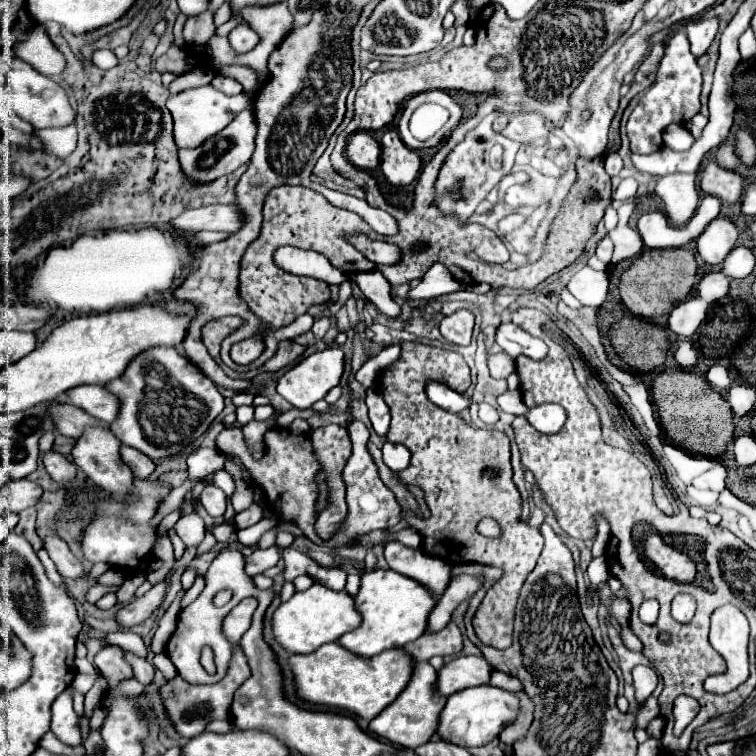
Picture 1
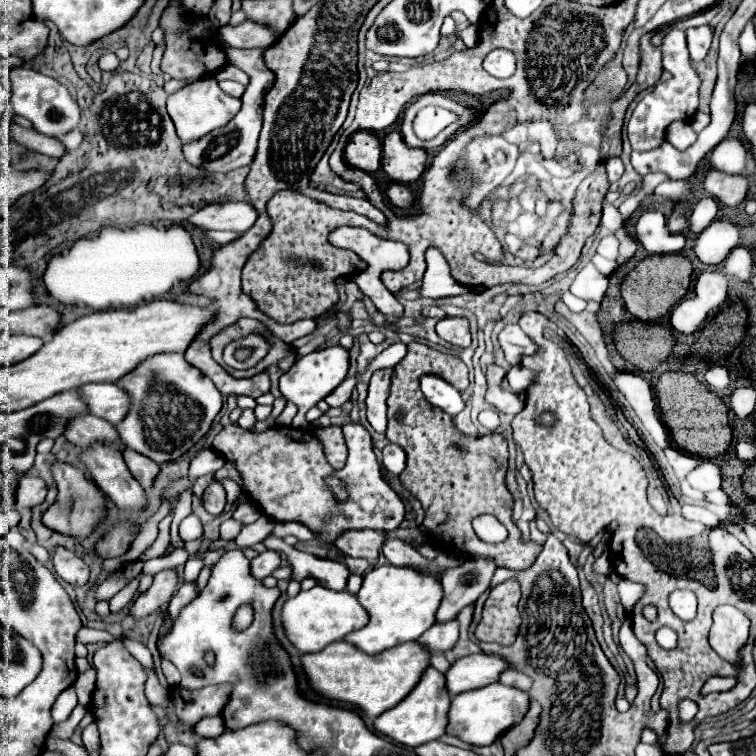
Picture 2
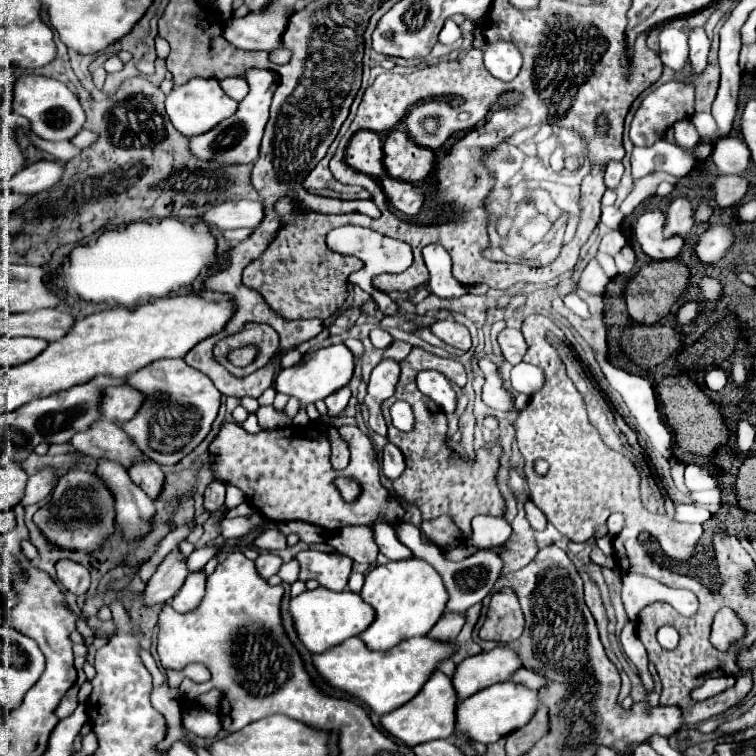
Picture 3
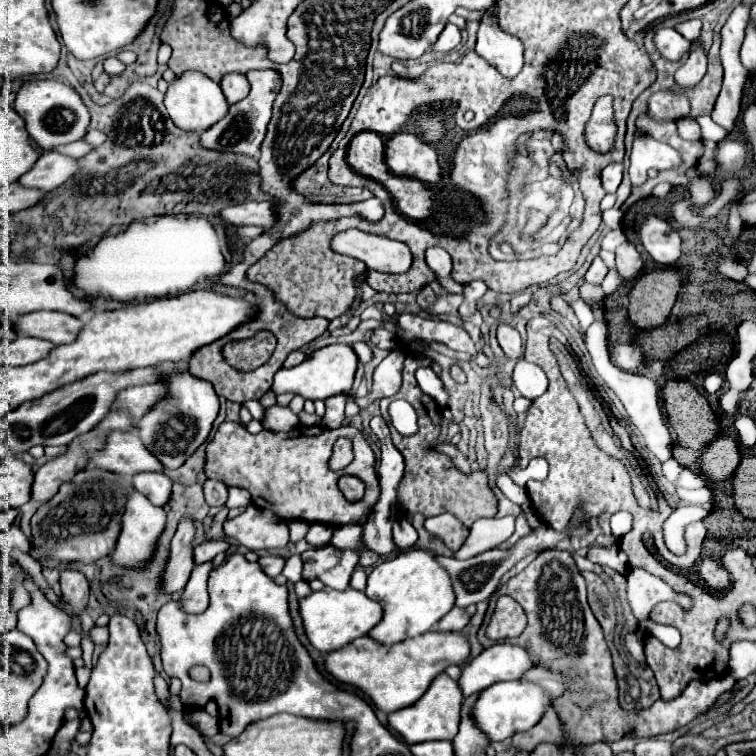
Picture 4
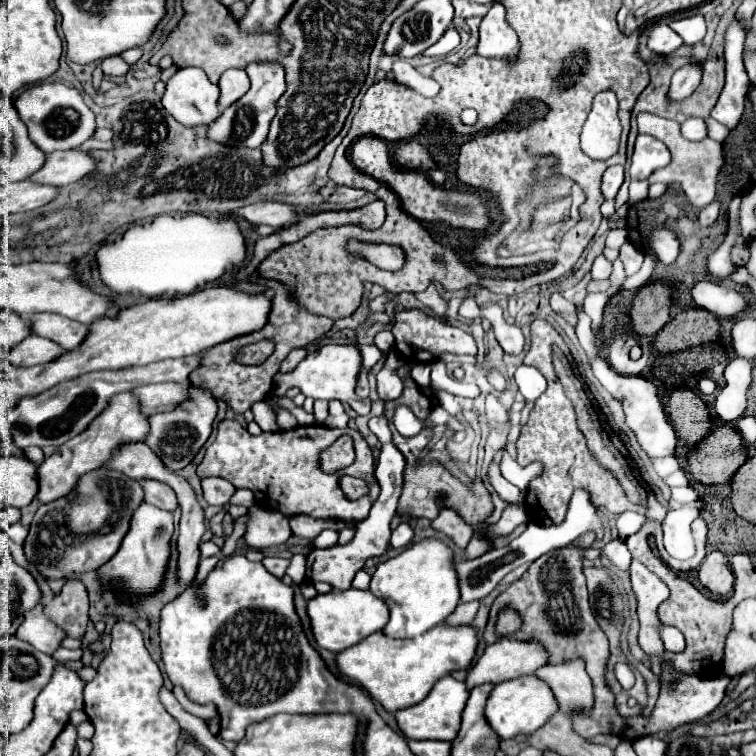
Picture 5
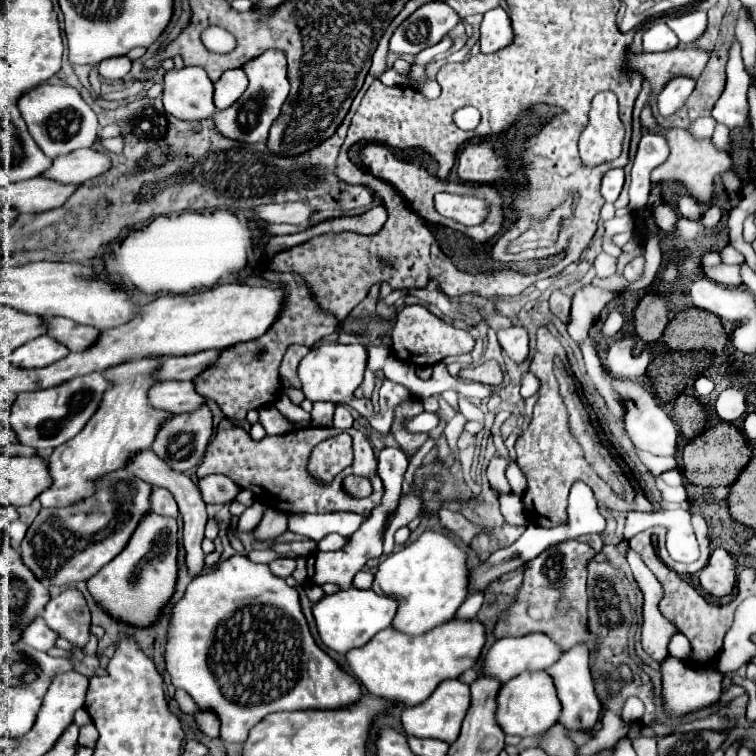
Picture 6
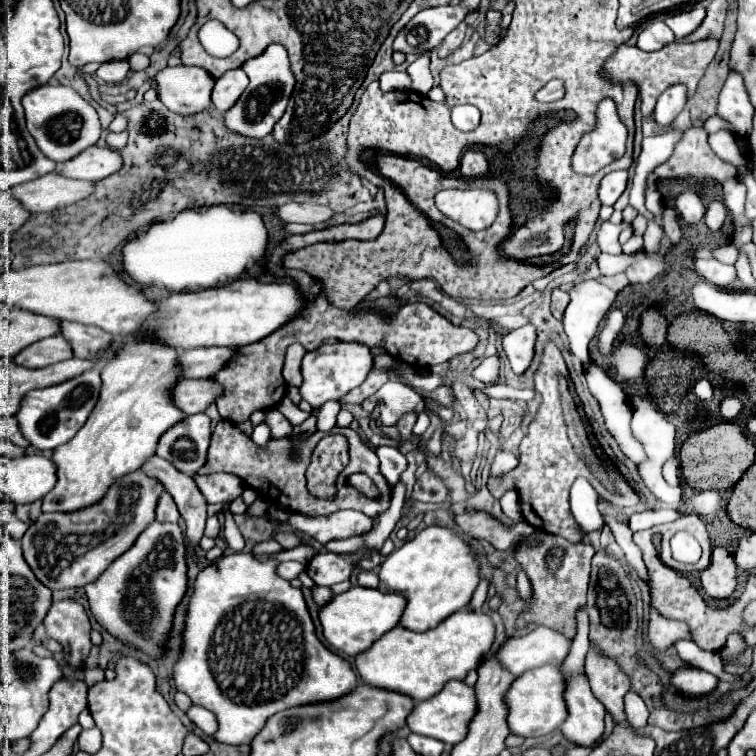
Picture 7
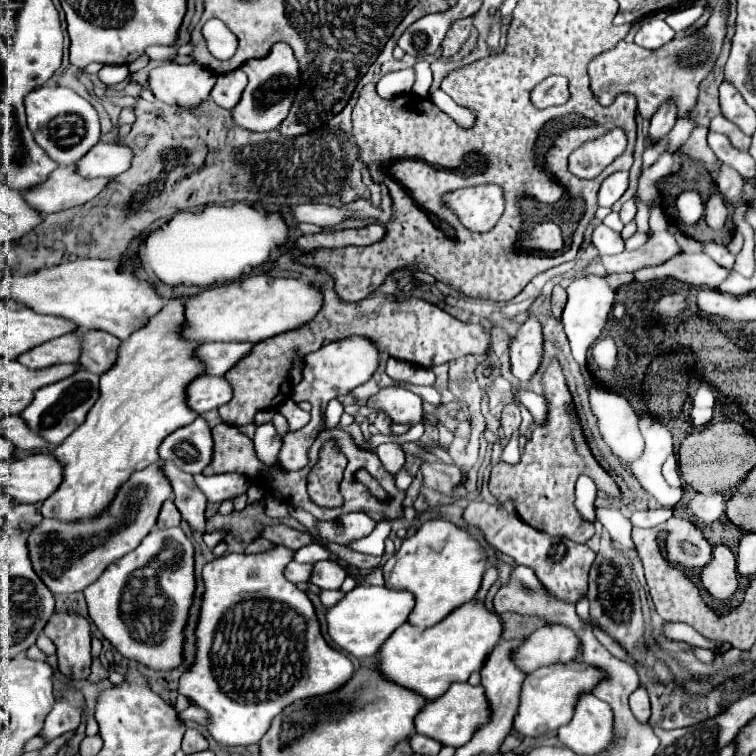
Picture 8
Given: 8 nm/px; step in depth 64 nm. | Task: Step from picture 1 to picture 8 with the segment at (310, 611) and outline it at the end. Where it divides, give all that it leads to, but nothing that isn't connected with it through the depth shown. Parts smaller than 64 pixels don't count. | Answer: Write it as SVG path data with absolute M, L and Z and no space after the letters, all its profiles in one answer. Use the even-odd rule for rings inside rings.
M358 584L354 590L350 590L340 602L336 602L332 608L326 612L326 624L328 624L328 636L332 642L356 656L358 660L370 658L378 652L382 642L406 622L408 614L414 608L414 596L410 592L398 592L398 590L388 590L384 586L366 586Z

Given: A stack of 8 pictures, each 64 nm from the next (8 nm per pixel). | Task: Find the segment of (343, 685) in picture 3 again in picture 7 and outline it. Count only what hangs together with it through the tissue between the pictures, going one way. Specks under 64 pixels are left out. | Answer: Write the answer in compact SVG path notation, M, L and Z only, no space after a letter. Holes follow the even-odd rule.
M458 610L426 632L410 632L402 626L386 632L368 652L354 658L356 670L364 684L406 694L414 702L428 700L448 680L464 680L466 672L478 668L482 656L494 642L494 622L486 614L472 610Z

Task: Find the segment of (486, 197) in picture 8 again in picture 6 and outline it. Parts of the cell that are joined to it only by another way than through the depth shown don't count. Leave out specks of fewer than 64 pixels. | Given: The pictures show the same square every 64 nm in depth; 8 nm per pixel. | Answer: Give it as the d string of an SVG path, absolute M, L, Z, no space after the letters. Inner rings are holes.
M436 194L436 210L442 216L458 220L462 224L480 224L486 216L488 204L474 196L456 196L456 194Z

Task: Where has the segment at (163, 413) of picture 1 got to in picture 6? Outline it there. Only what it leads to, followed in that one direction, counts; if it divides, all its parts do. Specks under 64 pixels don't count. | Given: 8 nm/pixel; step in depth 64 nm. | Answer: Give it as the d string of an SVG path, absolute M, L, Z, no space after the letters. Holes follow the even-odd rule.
M202 404L200 408L196 408L196 412L184 412L184 414L174 414L172 418L164 420L164 424L160 426L156 440L152 442L152 450L172 468L178 472L186 472L190 468L194 468L208 446L208 440L212 436L212 412L208 408L208 404Z

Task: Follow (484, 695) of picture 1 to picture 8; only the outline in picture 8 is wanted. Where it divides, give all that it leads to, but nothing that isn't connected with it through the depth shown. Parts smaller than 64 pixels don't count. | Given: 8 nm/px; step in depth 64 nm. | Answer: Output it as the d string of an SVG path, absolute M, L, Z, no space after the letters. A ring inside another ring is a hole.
M568 662L568 664L552 664L534 670L526 676L520 690L520 704L514 716L514 730L522 736L546 736L556 728L568 724L574 714L574 704L580 692L590 692L600 680L600 672L586 666L584 662Z

